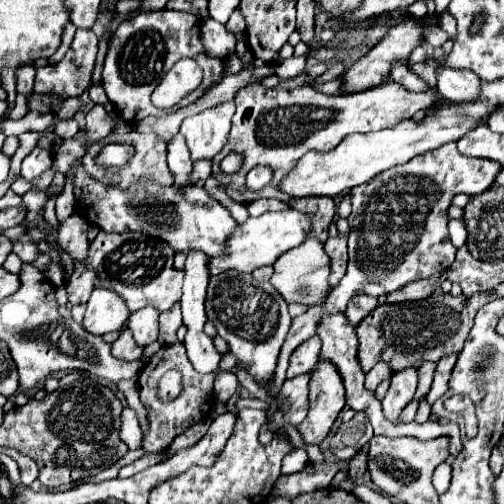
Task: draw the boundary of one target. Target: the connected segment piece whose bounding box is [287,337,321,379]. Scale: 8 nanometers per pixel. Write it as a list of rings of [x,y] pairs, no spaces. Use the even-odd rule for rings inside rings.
[[[311,337],[301,347],[297,347],[297,351],[293,351],[293,359],[287,369],[287,379],[309,373],[319,361],[319,349],[321,349],[321,341],[317,337]]]

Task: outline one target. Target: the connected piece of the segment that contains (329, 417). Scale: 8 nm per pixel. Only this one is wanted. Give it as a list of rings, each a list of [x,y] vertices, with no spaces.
[[[321,359],[317,363],[317,371],[311,375],[311,381],[309,381],[309,413],[307,413],[305,421],[297,425],[297,431],[301,433],[305,443],[319,445],[331,431],[331,427],[343,407],[345,407],[345,389],[337,375],[337,369],[327,359]]]

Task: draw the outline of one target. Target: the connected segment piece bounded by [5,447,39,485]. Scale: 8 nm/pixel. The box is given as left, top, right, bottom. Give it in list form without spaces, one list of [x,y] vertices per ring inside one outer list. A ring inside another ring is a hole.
[[[5,447],[5,453],[7,453],[9,457],[13,457],[13,459],[17,461],[17,465],[21,467],[23,483],[31,485],[31,483],[37,479],[37,475],[39,475],[39,467],[37,467],[37,463],[35,463],[31,457],[25,457],[23,453],[17,453],[15,449],[7,449],[7,447]]]

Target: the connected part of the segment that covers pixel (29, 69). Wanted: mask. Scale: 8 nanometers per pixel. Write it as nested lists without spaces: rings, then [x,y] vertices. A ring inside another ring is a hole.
[[[25,63],[15,71],[15,79],[17,79],[17,93],[23,93],[25,97],[29,97],[33,93],[33,81],[35,81],[35,67],[33,63]]]

